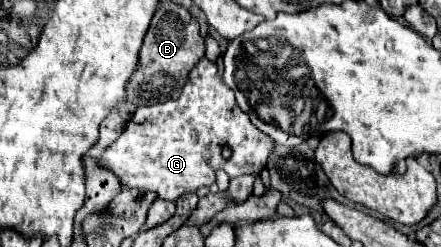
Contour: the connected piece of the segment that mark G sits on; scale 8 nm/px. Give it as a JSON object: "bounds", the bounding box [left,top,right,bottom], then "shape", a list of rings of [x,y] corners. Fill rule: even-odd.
{"bounds":[101,59,273,201],"shape":[[[201,59],[179,99],[139,107],[121,137],[103,153],[101,163],[113,169],[123,185],[155,191],[161,199],[175,201],[201,185],[213,185],[217,169],[223,169],[229,177],[261,173],[271,147],[273,141],[237,107],[233,91],[217,75],[217,65]],[[223,147],[231,149],[229,159],[221,157]]]}

